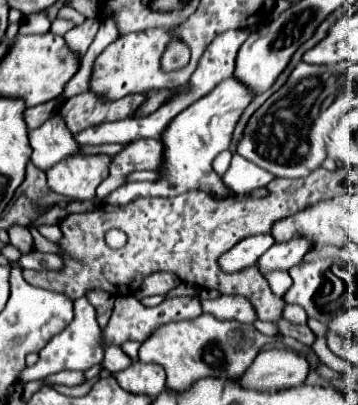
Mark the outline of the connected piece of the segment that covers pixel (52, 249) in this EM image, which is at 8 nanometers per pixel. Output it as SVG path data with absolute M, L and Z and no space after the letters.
M34 228L30 229L30 231L34 237L35 250L43 253L60 253L61 249L58 244L48 241L38 233L38 230L34 231Z

